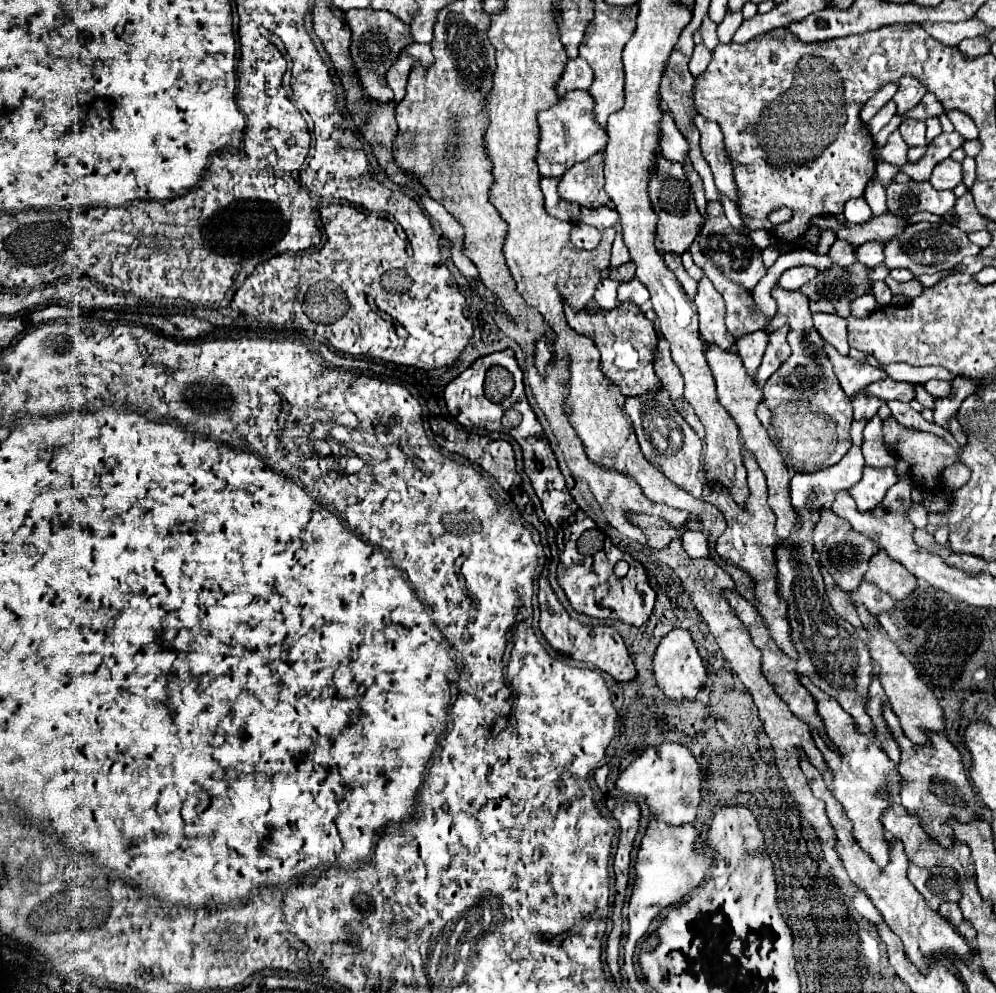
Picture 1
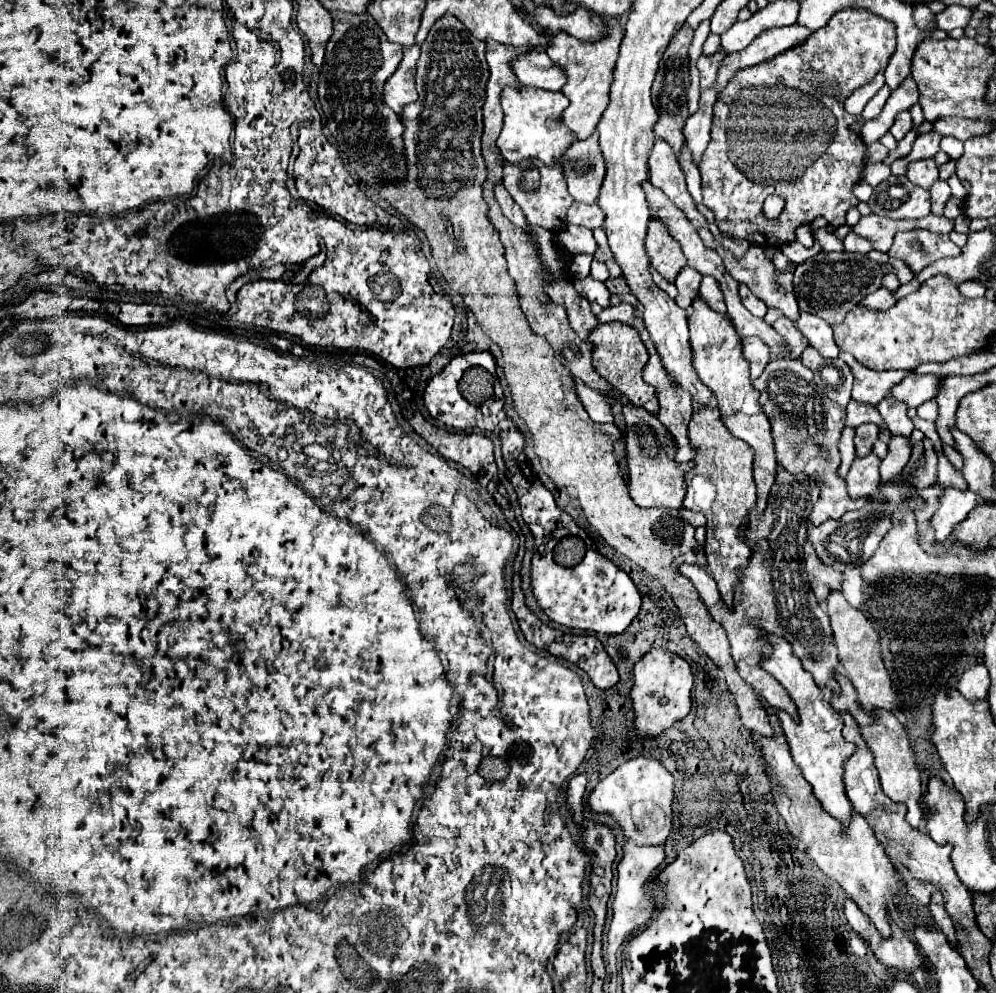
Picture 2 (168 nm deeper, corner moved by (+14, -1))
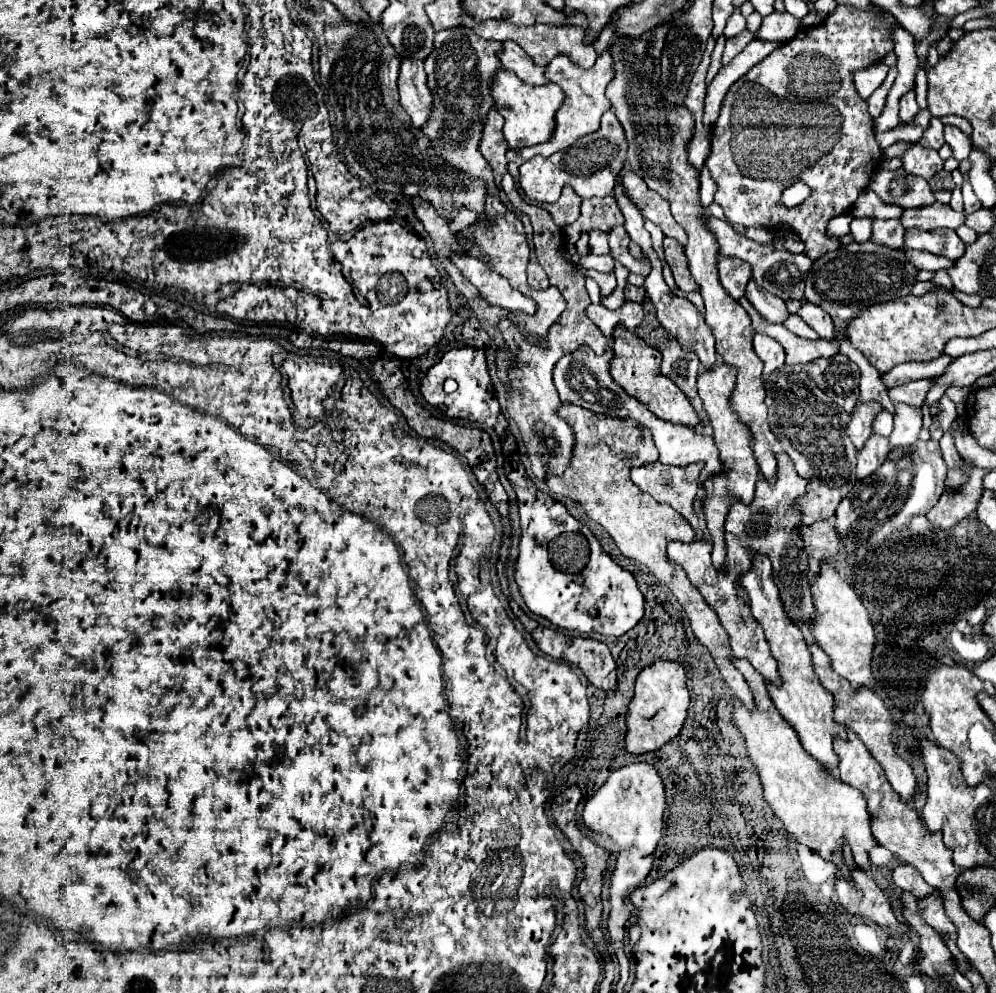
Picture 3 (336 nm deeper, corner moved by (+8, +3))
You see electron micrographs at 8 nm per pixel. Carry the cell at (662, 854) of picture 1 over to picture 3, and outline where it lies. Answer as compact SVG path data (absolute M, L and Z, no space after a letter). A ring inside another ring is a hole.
M632 849L620 851L620 855L618 855L616 869L610 879L612 915L608 917L608 935L610 935L610 943L614 947L620 947L622 929L626 927L626 923L632 917L632 913L626 909L626 895L646 879L646 875L652 869L652 863L654 863L654 855L638 857L632 853Z

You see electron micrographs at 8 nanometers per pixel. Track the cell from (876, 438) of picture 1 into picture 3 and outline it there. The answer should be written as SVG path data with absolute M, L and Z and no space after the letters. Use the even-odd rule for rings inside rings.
M886 411L878 413L874 423L872 423L872 431L876 435L882 435L882 437L888 437L892 433L892 415L888 415Z

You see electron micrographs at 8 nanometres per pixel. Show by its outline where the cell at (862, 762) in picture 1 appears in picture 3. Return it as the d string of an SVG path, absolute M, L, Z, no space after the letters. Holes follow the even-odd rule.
M762 555L754 557L752 571L742 577L742 587L750 595L752 615L764 627L764 635L766 635L766 641L770 645L772 657L778 661L778 673L782 677L782 685L780 687L768 685L770 699L774 701L780 715L796 731L804 751L808 755L812 755L830 775L836 775L836 767L838 767L840 759L836 757L832 743L836 737L846 739L846 727L836 723L832 717L834 697L830 691L826 691L822 687L822 683L820 683L820 679L812 667L810 651L808 651L808 645L802 637L802 631L784 613L784 607L782 607L782 601L778 595L778 587L774 585L774 579L772 579L772 567L770 567L770 561L766 557L762 557Z

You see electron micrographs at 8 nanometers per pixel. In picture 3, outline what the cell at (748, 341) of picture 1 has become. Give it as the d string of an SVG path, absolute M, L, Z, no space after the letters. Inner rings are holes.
M754 335L754 351L764 363L764 375L770 375L774 369L784 365L784 349L768 335Z

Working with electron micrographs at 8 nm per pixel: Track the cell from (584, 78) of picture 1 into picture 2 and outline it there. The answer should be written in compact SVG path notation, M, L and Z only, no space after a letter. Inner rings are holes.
M530 51L512 59L512 71L520 85L540 87L546 91L560 91L566 83L566 75L550 63L550 57L544 51Z

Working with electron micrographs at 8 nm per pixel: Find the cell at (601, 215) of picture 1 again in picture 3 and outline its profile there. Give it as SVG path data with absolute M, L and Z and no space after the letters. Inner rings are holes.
M612 195L608 197L592 197L582 201L582 215L578 217L576 223L566 227L566 235L572 243L580 239L580 233L590 231L590 229L600 229L600 231L610 231L614 225L622 225L624 217L616 205L616 199Z

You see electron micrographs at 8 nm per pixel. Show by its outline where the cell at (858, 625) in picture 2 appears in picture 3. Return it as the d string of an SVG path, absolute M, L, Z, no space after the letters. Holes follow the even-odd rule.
M822 563L820 575L816 577L814 583L810 583L810 589L816 605L816 617L810 629L818 645L832 659L834 671L844 679L848 679L856 691L862 687L874 689L878 685L872 675L872 653L876 645L876 631L860 597L846 581L840 579L840 575L830 563Z

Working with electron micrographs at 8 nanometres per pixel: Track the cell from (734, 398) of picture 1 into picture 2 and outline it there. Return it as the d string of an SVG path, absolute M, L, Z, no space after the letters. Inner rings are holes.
M696 293L692 299L694 313L690 315L690 343L694 349L694 367L702 383L712 389L722 411L722 421L732 435L746 441L754 449L754 481L758 487L756 511L766 509L770 487L774 485L776 475L776 453L770 423L758 403L758 391L750 383L750 363L742 355L742 339L734 331L728 315L718 315L714 309L706 307L706 301Z

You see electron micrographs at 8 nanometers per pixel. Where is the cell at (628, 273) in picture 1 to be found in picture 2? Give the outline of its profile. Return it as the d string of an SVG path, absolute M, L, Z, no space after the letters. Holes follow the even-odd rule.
M624 277L608 279L608 281L606 281L606 287L608 287L608 291L614 293L614 295L628 295L628 293L630 293L630 287L626 285L626 279L624 279Z

